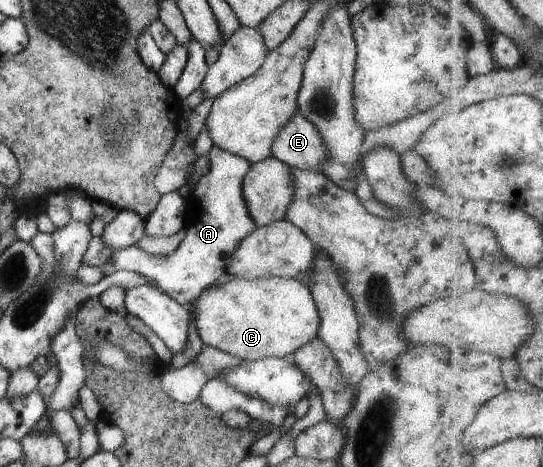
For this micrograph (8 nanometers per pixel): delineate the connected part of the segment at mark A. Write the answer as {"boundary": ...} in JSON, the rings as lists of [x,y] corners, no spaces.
{"boundary":[[[215,144],[208,151],[209,169],[196,183],[189,202],[190,218],[187,221],[184,238],[170,253],[163,256],[145,253],[138,247],[129,246],[110,255],[110,260],[97,266],[103,277],[117,270],[140,273],[154,283],[173,301],[186,307],[208,288],[226,269],[230,253],[237,249],[239,242],[256,228],[256,223],[248,214],[241,195],[242,179],[250,168],[244,157],[226,152]]]}

